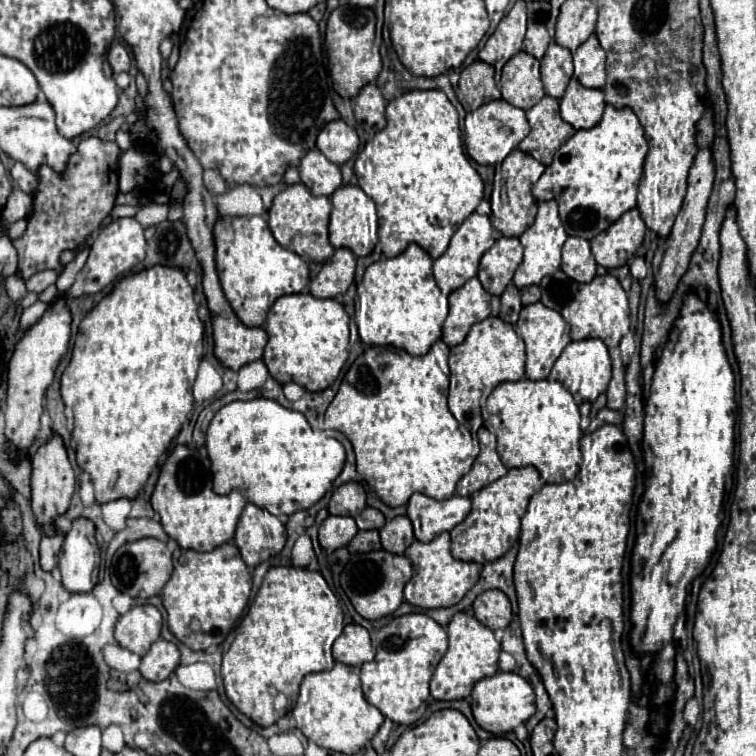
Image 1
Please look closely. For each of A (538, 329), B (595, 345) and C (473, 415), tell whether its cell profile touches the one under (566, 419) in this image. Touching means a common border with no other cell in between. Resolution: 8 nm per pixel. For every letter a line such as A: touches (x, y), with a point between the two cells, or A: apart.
A: touches (535, 380)
B: touches (563, 386)
C: touches (491, 392)

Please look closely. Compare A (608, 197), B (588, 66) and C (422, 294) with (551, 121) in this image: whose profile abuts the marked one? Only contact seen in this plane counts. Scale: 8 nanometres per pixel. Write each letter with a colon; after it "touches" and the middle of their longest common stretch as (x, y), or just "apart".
A: touches (559, 148)
B: apart
C: apart

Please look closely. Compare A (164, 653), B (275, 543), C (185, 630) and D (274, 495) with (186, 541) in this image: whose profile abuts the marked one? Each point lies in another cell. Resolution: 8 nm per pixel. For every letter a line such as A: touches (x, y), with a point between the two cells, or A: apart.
A: apart
B: touches (238, 520)
C: touches (206, 551)
D: touches (222, 494)

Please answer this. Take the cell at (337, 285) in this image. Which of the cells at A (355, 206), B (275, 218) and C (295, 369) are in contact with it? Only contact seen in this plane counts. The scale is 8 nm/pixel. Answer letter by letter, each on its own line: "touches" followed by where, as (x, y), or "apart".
A: touches (349, 250)
B: touches (328, 258)
C: touches (321, 297)

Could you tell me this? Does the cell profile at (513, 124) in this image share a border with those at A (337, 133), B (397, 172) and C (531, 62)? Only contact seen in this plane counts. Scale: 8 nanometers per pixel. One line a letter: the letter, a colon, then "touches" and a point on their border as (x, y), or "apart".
A: apart
B: touches (464, 146)
C: touches (513, 104)

